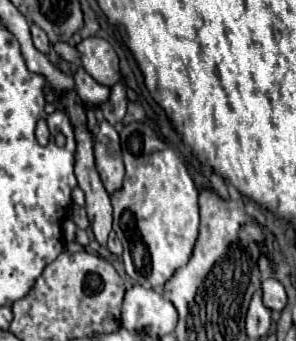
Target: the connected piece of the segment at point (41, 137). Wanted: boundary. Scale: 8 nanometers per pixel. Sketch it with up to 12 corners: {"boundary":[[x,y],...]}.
{"boundary":[[45,119],[37,122],[35,136],[40,145],[46,146],[50,132]]}

